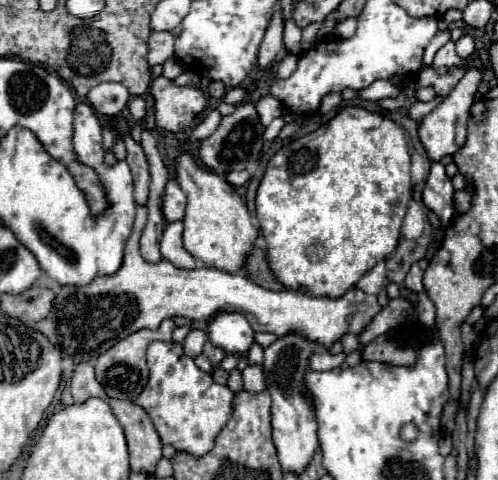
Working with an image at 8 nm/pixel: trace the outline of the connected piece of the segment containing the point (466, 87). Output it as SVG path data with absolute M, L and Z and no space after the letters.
M477 68L469 70L461 82L451 90L451 94L431 112L427 114L423 120L421 120L421 126L419 126L419 138L423 142L423 146L427 148L427 154L429 154L429 160L437 162L437 158L443 158L443 156L449 156L449 154L455 154L459 152L459 148L463 148L465 144L465 136L467 136L467 120L469 120L469 108L473 104L473 94L477 90L481 82L481 72Z

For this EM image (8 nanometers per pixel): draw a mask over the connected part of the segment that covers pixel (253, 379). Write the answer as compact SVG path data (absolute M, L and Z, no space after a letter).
M247 366L241 376L243 376L243 384L245 384L245 390L247 392L257 394L257 392L263 392L265 390L261 366Z

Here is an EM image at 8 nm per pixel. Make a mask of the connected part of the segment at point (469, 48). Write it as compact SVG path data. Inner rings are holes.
M459 38L459 40L455 42L455 46L457 46L459 58L463 58L463 60L467 60L467 58L473 54L473 50L475 50L473 38Z

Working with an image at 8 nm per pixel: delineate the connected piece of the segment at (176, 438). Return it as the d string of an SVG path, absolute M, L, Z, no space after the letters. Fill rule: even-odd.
M151 342L147 348L147 366L149 382L135 398L135 404L147 412L161 442L191 456L205 456L211 452L217 434L231 418L235 394L229 386L217 384L211 374L199 370L193 358L185 356L179 342Z

